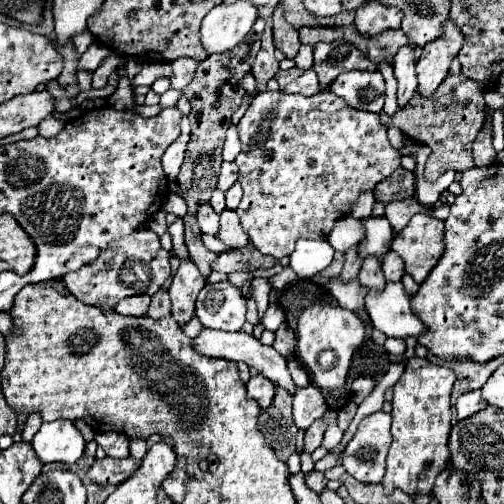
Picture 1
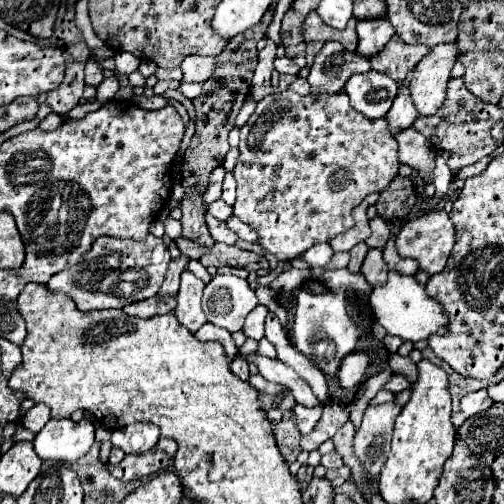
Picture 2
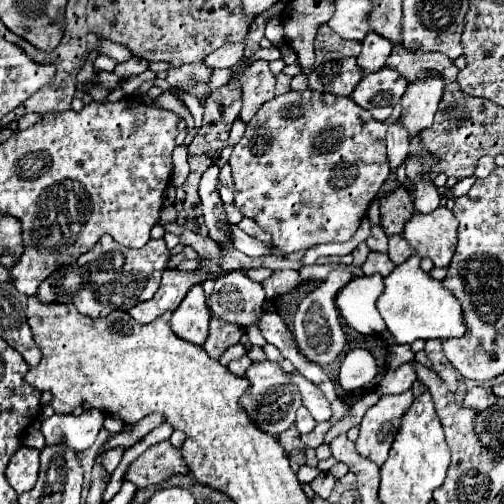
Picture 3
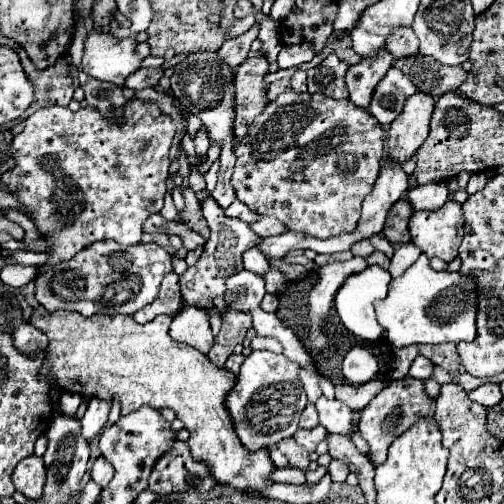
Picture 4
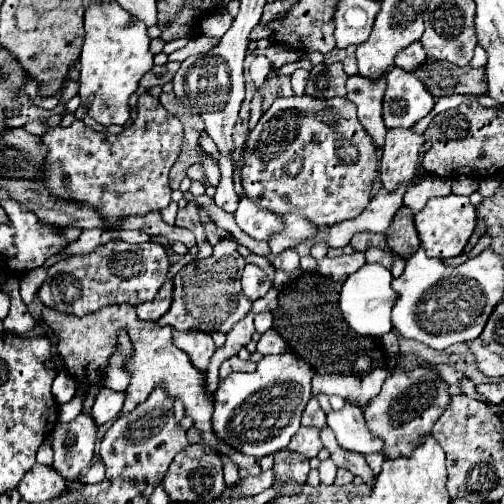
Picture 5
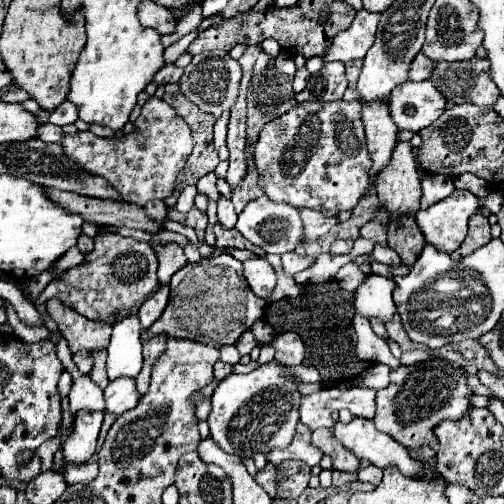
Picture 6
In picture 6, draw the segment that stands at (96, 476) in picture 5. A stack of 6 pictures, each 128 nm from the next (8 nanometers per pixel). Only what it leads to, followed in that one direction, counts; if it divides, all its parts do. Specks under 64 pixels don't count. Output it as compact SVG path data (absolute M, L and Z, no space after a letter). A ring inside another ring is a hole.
M84 462L84 464L64 464L62 476L68 484L86 484L88 480L94 480L98 472L96 462Z

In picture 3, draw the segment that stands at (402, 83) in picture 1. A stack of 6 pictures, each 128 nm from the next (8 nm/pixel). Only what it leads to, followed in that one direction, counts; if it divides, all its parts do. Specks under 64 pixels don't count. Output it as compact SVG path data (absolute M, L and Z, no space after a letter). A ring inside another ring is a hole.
M392 122L388 126L388 164L390 164L390 172L394 172L408 156L408 136L404 136L404 132L400 132L400 124Z

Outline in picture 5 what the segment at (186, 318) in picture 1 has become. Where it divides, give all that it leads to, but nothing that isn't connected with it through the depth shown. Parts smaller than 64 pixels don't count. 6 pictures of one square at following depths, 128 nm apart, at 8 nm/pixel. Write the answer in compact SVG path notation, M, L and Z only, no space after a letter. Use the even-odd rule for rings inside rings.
M174 332L174 344L190 356L194 368L198 368L202 374L208 370L208 362L216 350L212 336L206 332Z

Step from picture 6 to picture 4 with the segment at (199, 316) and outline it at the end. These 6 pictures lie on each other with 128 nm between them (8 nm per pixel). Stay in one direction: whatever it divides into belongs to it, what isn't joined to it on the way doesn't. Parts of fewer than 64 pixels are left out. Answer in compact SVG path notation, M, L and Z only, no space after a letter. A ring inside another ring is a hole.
M208 198L202 204L202 214L210 226L210 238L204 244L204 252L202 252L200 260L192 268L188 268L184 274L180 274L182 308L196 306L196 308L206 310L206 316L210 316L212 310L218 310L220 318L224 318L228 312L228 306L224 302L224 292L226 292L224 280L244 268L242 266L242 252L248 250L250 246L256 246L262 238L258 234L254 234L248 224L244 224L240 220L226 218L224 210L214 202L214 198Z

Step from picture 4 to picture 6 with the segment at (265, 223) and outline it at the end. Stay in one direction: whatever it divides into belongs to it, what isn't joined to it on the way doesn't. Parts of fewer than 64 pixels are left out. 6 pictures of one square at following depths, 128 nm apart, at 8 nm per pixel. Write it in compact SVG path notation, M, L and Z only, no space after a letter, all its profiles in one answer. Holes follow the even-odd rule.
M312 208L300 210L300 216L304 220L304 230L306 230L304 232L304 242L324 236L332 226L336 226L340 222L338 216L326 216L326 214L322 214L318 210L312 210Z

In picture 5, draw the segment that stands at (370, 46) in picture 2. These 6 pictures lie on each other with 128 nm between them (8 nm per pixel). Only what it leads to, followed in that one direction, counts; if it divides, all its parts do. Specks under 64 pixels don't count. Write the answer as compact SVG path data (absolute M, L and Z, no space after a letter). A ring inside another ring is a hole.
M352 76L346 82L346 98L358 106L358 120L362 122L364 130L372 136L376 148L384 148L386 126L382 118L382 98L386 90L386 80L380 84L368 84L368 80L360 80L360 76Z

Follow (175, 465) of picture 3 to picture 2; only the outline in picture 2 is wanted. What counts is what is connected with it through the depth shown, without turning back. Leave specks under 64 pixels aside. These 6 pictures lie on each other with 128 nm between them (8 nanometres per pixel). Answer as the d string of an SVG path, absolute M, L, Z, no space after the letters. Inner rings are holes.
M148 450L142 454L128 454L124 456L124 460L116 466L108 466L108 472L122 480L122 482L132 482L132 480L142 480L148 478L164 468L170 466L170 456L164 450Z

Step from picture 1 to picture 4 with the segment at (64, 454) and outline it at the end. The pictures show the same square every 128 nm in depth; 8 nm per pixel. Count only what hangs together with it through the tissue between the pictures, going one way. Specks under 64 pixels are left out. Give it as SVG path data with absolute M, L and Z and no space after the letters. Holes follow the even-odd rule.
M63 393L59 400L60 408L62 408L62 414L74 417L80 404L80 399L81 397L79 394ZM90 404L84 418L82 418L82 436L86 440L92 440L108 422L110 404Z

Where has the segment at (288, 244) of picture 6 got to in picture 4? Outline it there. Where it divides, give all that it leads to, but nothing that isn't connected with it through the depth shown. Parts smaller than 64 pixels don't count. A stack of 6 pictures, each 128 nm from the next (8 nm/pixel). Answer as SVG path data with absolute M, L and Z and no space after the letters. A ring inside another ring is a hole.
M234 200L234 202L228 206L226 216L228 216L228 218L238 218L238 220L242 220L242 222L246 222L246 224L254 224L254 222L260 220L260 214L252 212L252 210L250 210L244 202L240 202L240 200Z

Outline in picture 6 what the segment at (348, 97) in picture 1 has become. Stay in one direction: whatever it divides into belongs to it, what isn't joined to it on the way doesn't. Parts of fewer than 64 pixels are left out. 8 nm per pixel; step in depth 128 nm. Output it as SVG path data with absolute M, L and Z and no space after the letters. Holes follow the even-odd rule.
M408 82L392 92L390 116L400 130L420 132L446 110L446 98L430 82Z

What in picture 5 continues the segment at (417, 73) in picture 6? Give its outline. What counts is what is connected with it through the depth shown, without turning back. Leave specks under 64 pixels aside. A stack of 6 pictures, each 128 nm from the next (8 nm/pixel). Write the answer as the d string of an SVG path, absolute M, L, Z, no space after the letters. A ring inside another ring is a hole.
M420 42L410 44L404 52L400 52L400 56L396 56L396 66L406 70L406 72L414 72L418 70L418 66L422 66L426 60L426 52L422 48Z

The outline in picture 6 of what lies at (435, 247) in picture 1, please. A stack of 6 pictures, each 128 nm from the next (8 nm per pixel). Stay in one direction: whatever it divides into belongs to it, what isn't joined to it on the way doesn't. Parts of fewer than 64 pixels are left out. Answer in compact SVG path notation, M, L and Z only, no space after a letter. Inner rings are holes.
M454 190L452 196L420 210L414 218L426 242L452 254L468 232L468 218L476 212L478 198L466 190Z

